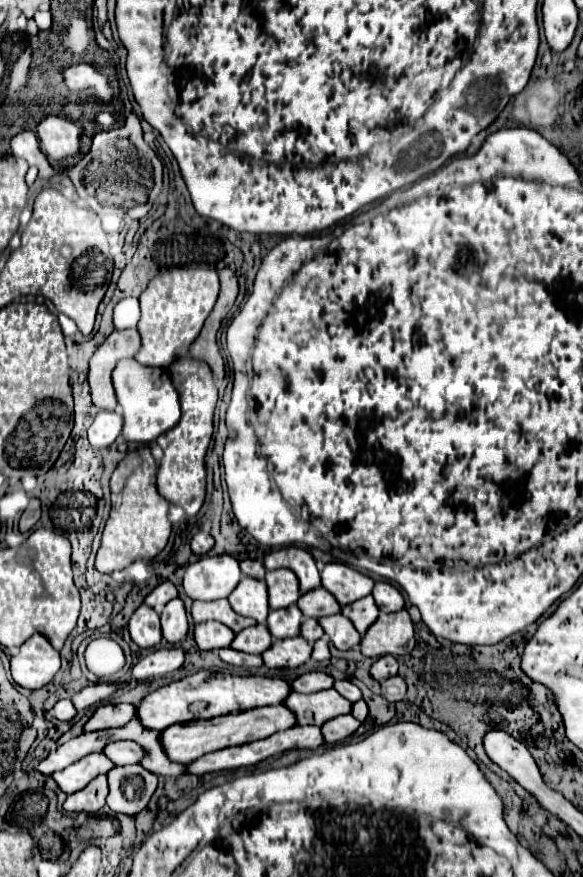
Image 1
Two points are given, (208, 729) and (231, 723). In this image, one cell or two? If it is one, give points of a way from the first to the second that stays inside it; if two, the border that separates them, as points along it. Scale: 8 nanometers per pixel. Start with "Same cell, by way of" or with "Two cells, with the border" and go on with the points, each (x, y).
Same cell, by way of (210, 729)

